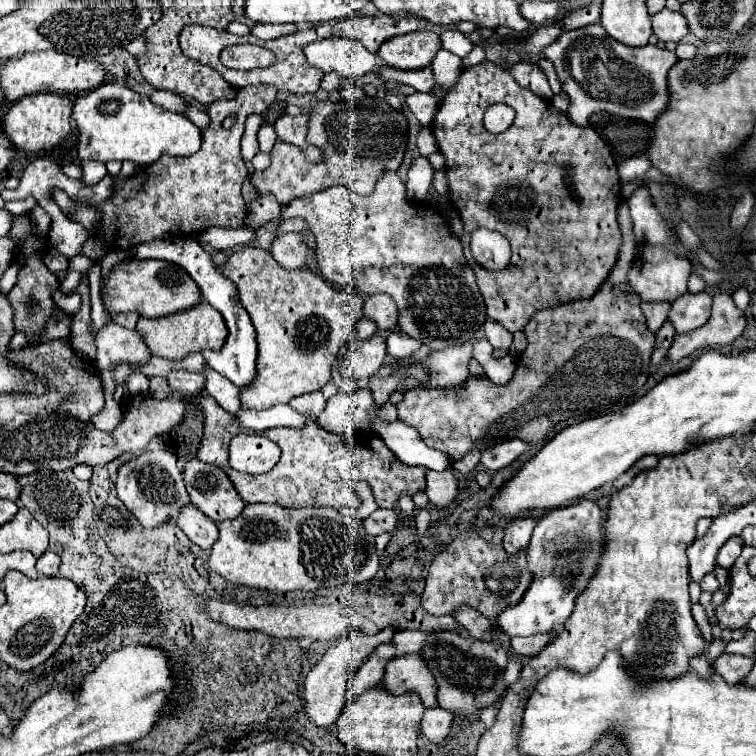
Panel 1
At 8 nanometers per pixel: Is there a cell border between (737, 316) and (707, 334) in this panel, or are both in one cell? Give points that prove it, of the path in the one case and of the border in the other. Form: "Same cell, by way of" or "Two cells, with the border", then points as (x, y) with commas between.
Same cell, by way of (731, 322)

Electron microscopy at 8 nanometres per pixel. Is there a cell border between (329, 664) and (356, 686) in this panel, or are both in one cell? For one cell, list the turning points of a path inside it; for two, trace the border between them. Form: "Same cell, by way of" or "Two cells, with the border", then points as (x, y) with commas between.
Two cells, with the border (349, 686), (351, 676), (369, 659), (372, 651), (382, 643), (393, 641)

